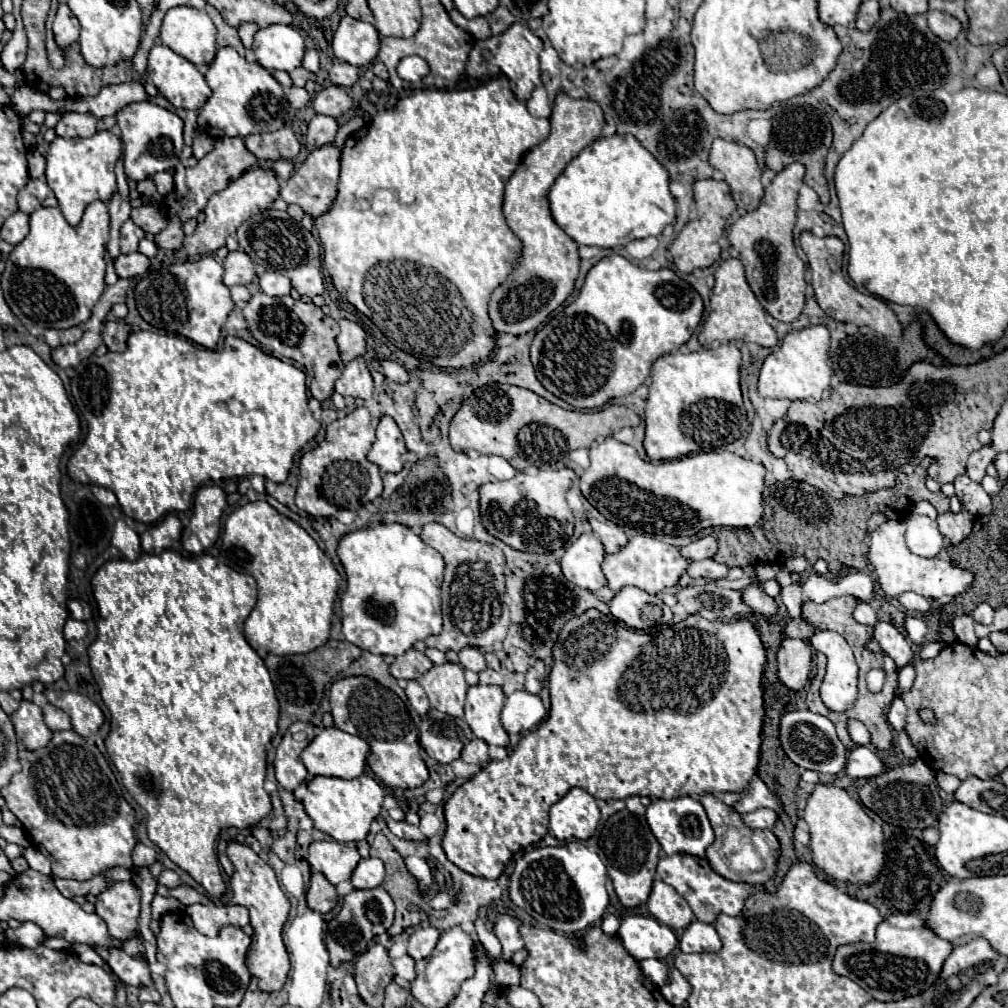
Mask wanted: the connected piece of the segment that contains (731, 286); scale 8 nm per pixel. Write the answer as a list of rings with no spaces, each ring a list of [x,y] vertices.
[[[725,259],[715,271],[715,287],[711,291],[711,311],[709,317],[703,323],[701,331],[701,343],[709,345],[713,341],[745,341],[745,343],[757,343],[761,347],[775,347],[777,345],[777,333],[765,319],[765,309],[753,295],[751,287],[747,285],[743,263],[739,259]]]

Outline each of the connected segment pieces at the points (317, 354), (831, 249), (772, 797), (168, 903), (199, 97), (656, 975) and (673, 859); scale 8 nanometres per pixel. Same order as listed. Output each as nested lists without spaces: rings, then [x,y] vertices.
[[[259,291],[243,307],[243,317],[255,341],[267,347],[273,355],[303,367],[313,377],[313,385],[309,389],[315,399],[325,401],[333,395],[333,385],[343,373],[345,365],[339,357],[335,343],[335,337],[339,335],[339,325],[331,315],[325,315],[321,307],[313,303],[291,299],[287,305],[287,295],[269,297]]]
[[[803,231],[799,237],[801,249],[807,255],[809,269],[811,269],[811,287],[815,289],[815,299],[819,307],[833,319],[843,323],[855,323],[859,327],[869,327],[879,335],[901,335],[901,325],[895,317],[895,313],[889,309],[889,305],[875,297],[857,291],[853,285],[849,285],[843,277],[841,265],[843,265],[843,241],[839,237],[815,237],[809,231]]]
[[[755,775],[751,779],[751,787],[749,793],[741,797],[741,801],[737,805],[733,805],[739,813],[749,813],[749,811],[757,811],[757,809],[773,809],[773,811],[781,811],[781,801],[775,793],[769,791],[769,787],[761,781],[759,775]]]
[[[157,895],[155,899],[153,899],[153,917],[155,919],[161,919],[163,915],[167,915],[169,911],[173,911],[173,909],[181,909],[183,905],[177,901],[177,899],[167,899],[167,897],[161,897],[161,895]]]
[[[153,45],[149,51],[149,61],[147,61],[147,73],[151,75],[151,81],[155,83],[157,91],[173,105],[173,107],[183,107],[189,111],[197,111],[203,107],[203,103],[211,97],[211,89],[205,81],[205,77],[197,71],[197,67],[171,51],[167,45]]]
[[[645,959],[645,961],[641,961],[639,965],[641,965],[643,973],[645,973],[655,985],[663,987],[663,983],[667,981],[667,965],[665,965],[663,961],[659,961],[659,959]]]
[[[665,855],[661,857],[657,865],[657,879],[671,885],[693,909],[695,917],[703,923],[713,925],[715,919],[723,915],[741,915],[745,901],[755,895],[755,887],[751,883],[735,883],[725,877],[721,877],[713,867],[707,863],[707,859],[695,857],[695,855]]]

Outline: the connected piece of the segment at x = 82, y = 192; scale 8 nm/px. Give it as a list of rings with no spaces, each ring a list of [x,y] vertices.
[[[97,131],[93,137],[81,139],[63,139],[57,137],[51,143],[47,157],[47,183],[53,189],[57,201],[59,201],[59,209],[63,211],[65,219],[69,225],[77,227],[81,223],[83,211],[89,203],[93,201],[103,201],[109,203],[111,197],[117,191],[117,183],[115,183],[115,165],[119,161],[123,153],[123,143],[121,139],[111,133],[111,131]]]

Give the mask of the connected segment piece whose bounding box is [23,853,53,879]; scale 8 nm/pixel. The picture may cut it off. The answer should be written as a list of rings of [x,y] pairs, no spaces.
[[[23,853],[23,857],[27,859],[27,863],[29,863],[29,867],[31,867],[31,869],[41,871],[43,875],[47,875],[47,877],[51,877],[51,879],[53,879],[51,861],[49,861],[45,855],[41,855],[41,853]]]

